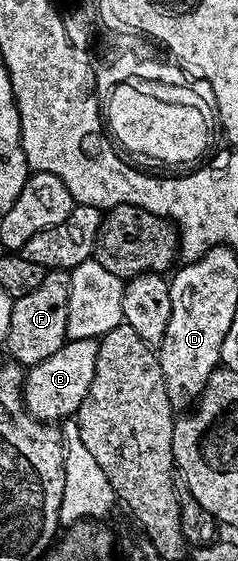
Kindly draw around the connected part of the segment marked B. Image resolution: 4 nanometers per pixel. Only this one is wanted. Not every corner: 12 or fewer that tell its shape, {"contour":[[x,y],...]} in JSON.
{"contour":[[68,339],[23,377],[27,414],[70,420],[93,385],[98,339]]}

